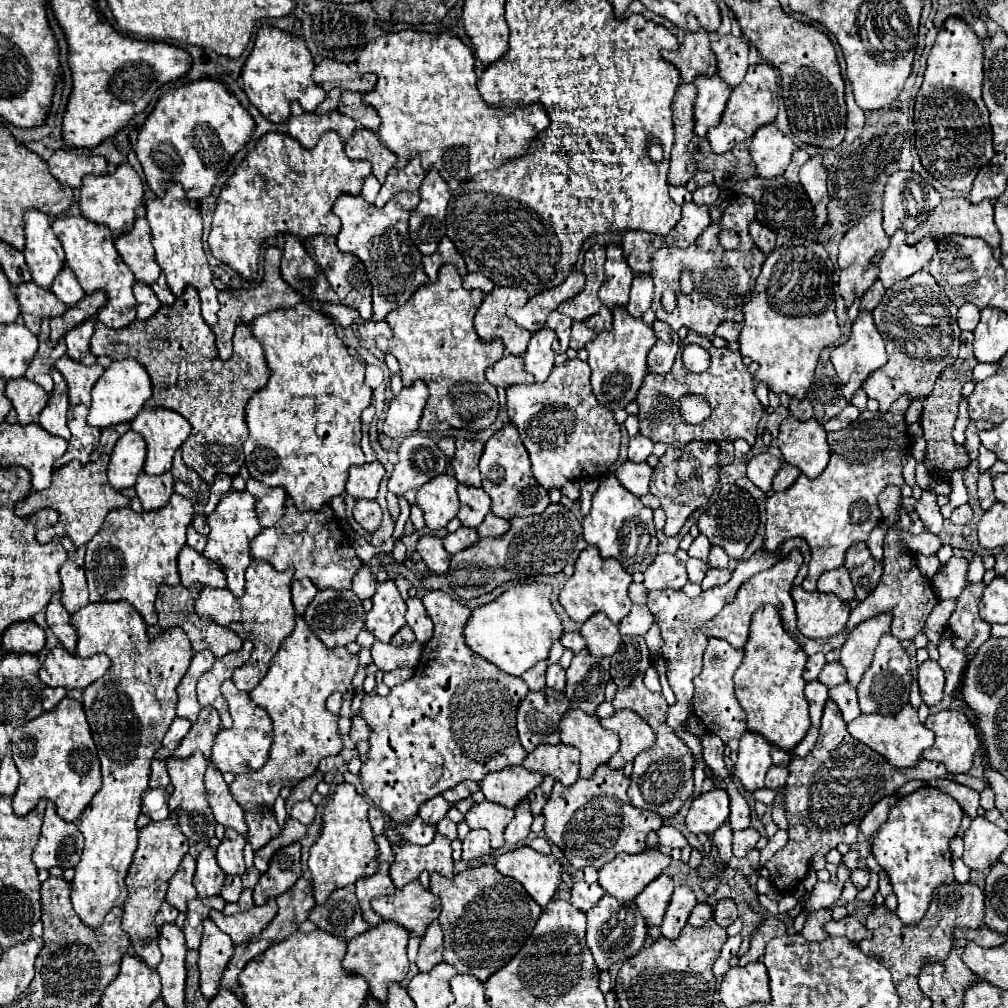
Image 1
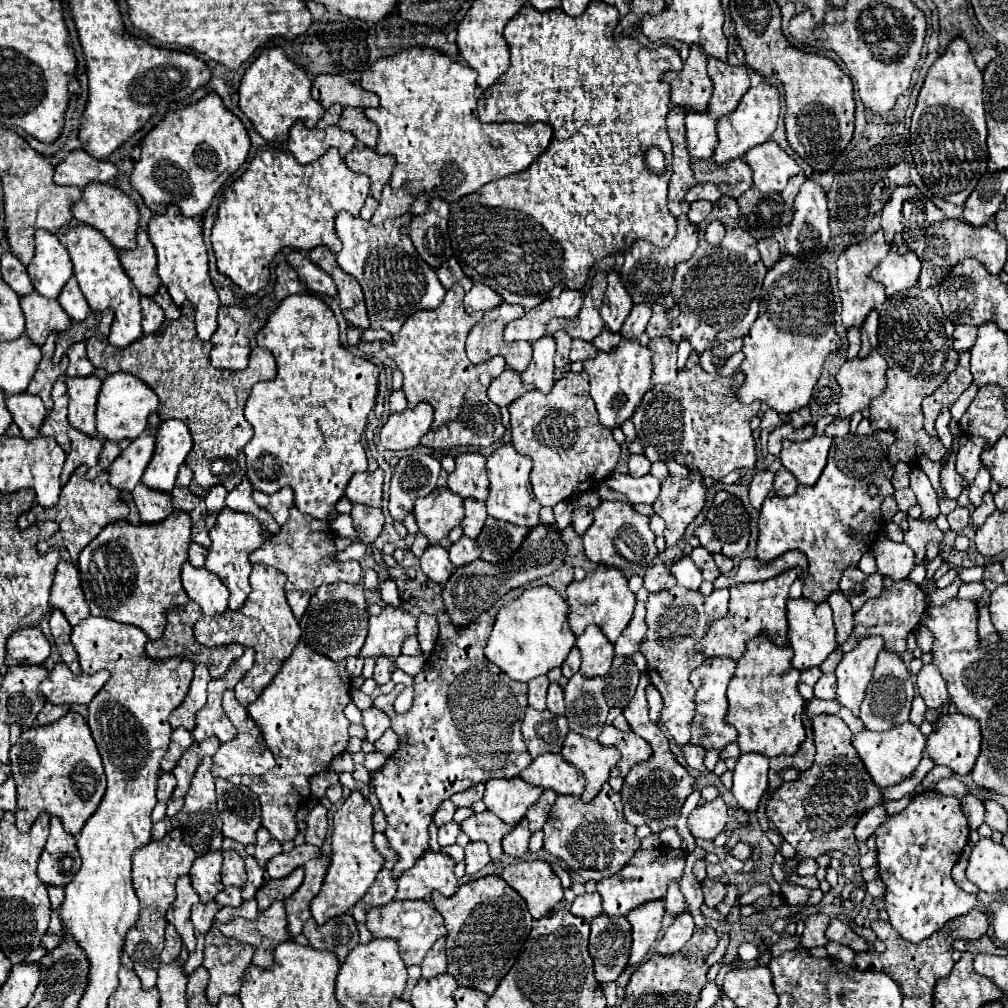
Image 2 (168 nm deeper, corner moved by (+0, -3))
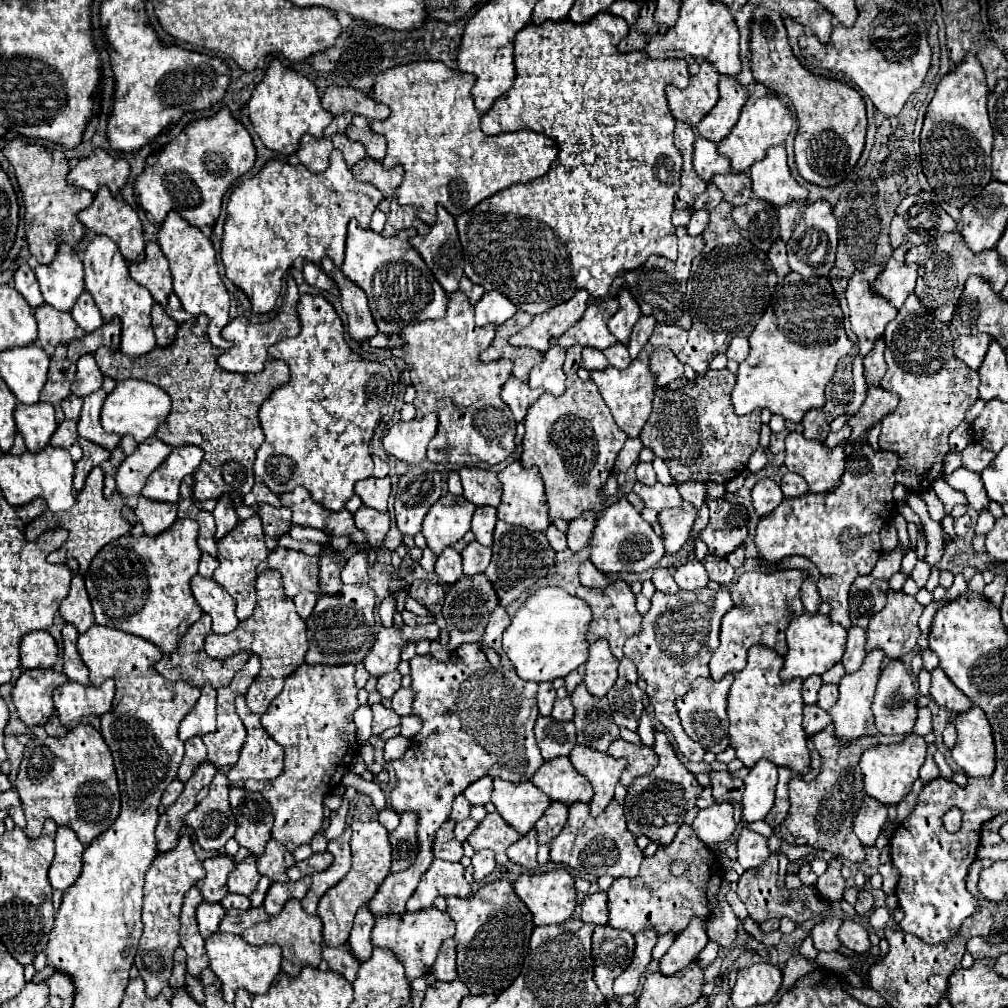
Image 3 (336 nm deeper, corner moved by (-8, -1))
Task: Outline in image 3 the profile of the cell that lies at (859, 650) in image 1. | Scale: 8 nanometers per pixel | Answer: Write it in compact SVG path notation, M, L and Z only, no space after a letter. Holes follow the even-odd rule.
M867 651L863 667L859 667L859 671L853 671L853 675L843 675L843 679L839 681L839 701L829 711L839 739L855 739L861 735L877 733L877 727L873 723L871 703L873 703L873 693L875 693L875 685L877 685L879 673L881 673L883 659L885 659L883 651Z

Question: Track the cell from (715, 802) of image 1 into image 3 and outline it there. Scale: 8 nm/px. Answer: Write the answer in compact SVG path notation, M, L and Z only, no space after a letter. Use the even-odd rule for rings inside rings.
M715 803L707 809L701 809L691 827L705 845L727 841L737 827L737 823L733 819L733 805Z

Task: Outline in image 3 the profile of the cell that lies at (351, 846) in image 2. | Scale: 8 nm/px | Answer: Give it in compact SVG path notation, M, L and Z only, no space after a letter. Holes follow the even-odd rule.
M357 795L355 815L351 821L351 831L353 831L353 835L351 835L351 853L353 853L351 871L321 897L319 909L317 909L317 915L323 921L323 939L331 947L337 947L349 939L349 931L353 927L357 909L377 893L379 885L389 875L389 865L391 865L389 833L377 821L377 815L379 815L379 811L371 803L371 799L367 795Z

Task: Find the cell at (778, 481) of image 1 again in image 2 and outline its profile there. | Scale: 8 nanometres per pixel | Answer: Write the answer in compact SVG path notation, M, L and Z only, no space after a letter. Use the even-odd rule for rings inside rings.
M781 467L781 469L775 473L775 483L773 483L773 487L775 487L775 493L777 493L779 497L787 497L787 495L795 493L795 489L797 489L797 479L795 479L785 467Z

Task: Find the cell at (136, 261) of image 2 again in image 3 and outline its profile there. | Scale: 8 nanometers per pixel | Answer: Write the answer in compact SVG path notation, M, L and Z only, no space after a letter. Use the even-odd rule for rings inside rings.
M153 241L145 245L145 261L143 263L131 263L129 271L131 277L147 287L153 295L153 299L159 305L167 305L167 297L171 293L171 273L169 273L169 261L165 259L161 247Z

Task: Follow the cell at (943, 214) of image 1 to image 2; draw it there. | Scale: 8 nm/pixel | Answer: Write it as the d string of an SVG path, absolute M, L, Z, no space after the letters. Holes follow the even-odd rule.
M943 221L943 225L937 225L931 233L933 233L931 237L921 237L919 241L905 243L907 245L905 249L915 251L921 261L921 275L917 281L919 289L939 287L941 281L951 273L951 269L967 257L981 261L991 275L999 275L999 271L1003 269L1003 265L1007 261L1007 253L1005 253L1007 243L989 225L985 225L983 229L971 229L971 225L967 225L963 221Z

